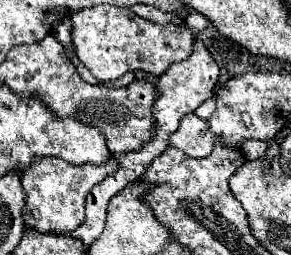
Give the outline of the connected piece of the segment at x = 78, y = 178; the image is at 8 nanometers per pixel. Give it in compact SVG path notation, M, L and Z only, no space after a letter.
M110 156L110 160L102 166L74 166L60 158L40 158L36 160L22 176L22 188L26 192L26 204L22 208L24 224L32 230L38 230L42 234L70 234L76 230L84 220L84 202L86 194L100 184L106 176L110 176L116 170L116 158Z

